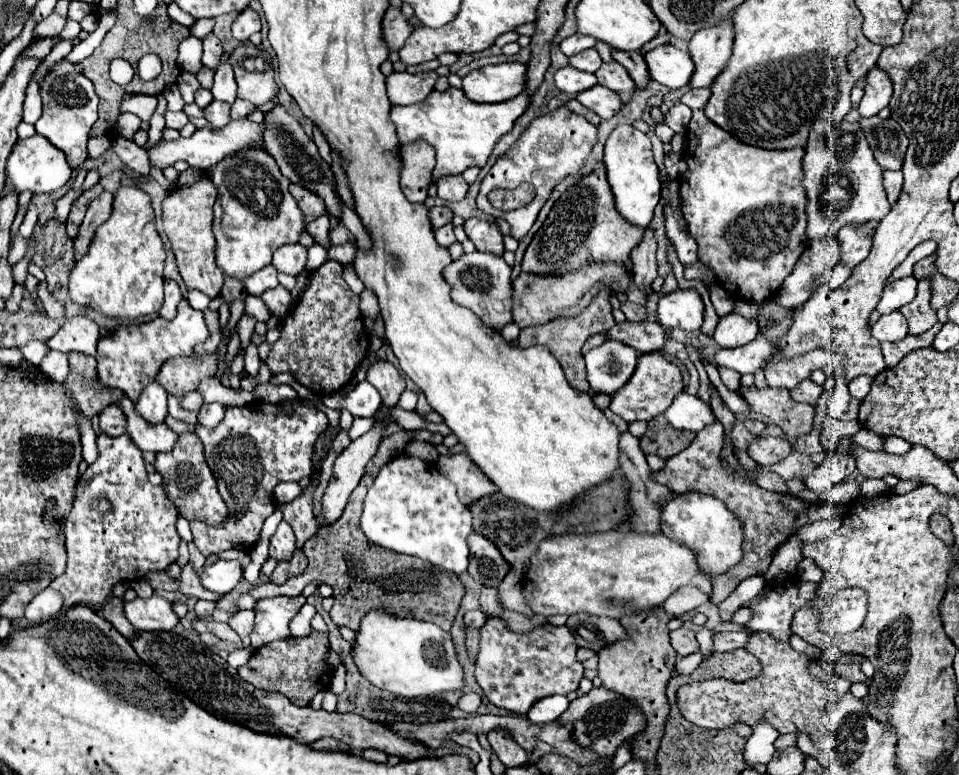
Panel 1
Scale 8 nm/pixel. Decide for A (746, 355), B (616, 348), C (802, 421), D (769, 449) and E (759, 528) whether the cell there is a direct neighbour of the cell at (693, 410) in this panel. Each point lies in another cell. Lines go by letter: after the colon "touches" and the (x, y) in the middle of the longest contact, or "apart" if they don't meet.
A: apart
B: apart
C: apart
D: apart
E: touches (706, 426)

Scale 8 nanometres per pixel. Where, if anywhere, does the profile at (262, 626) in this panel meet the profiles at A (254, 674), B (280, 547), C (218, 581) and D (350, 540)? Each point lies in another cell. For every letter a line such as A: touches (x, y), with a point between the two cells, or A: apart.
A: touches (272, 641)
B: apart
C: apart
D: touches (278, 596)

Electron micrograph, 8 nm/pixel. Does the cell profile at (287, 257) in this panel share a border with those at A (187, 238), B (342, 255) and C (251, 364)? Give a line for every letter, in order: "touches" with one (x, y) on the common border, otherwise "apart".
A: apart
B: apart
C: apart

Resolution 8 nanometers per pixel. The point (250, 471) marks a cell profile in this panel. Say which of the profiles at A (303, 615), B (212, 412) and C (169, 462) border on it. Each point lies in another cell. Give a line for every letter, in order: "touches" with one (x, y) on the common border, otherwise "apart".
A: apart
B: touches (216, 424)
C: touches (215, 484)

